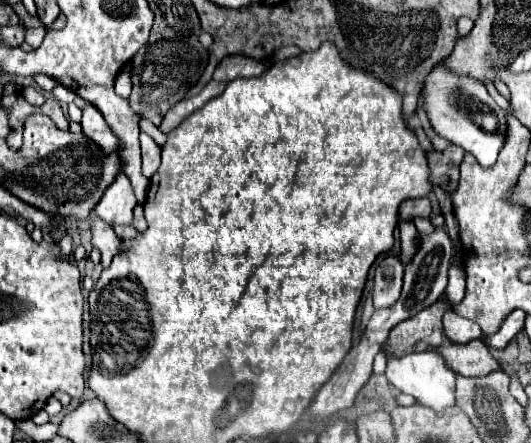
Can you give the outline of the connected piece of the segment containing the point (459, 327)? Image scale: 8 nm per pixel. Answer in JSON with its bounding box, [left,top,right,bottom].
[443,310,483,344]

